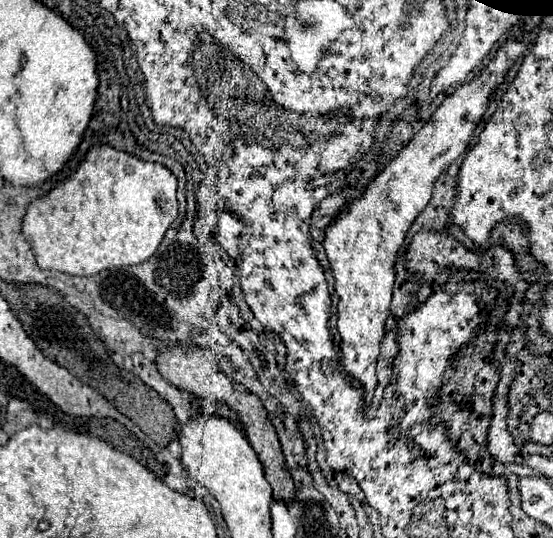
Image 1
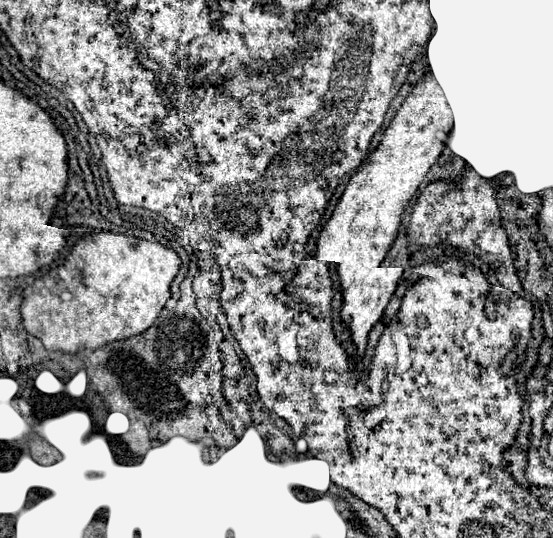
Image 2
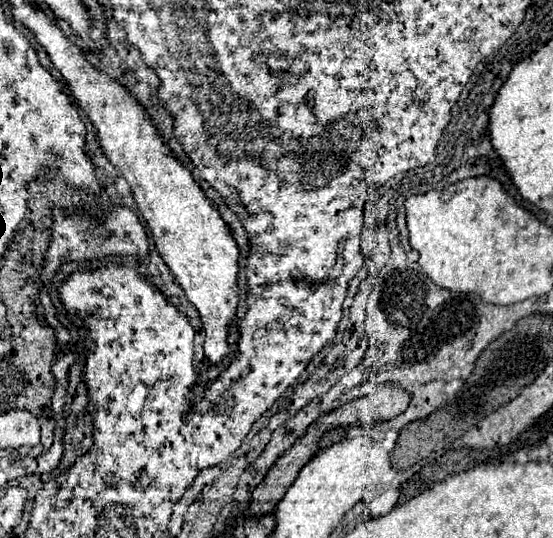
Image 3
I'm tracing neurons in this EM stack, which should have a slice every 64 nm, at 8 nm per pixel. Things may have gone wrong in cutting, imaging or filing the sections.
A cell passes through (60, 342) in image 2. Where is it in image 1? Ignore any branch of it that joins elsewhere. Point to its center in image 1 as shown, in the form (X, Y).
(107, 214)

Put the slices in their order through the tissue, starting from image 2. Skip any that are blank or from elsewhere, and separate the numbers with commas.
2, 3, 1

